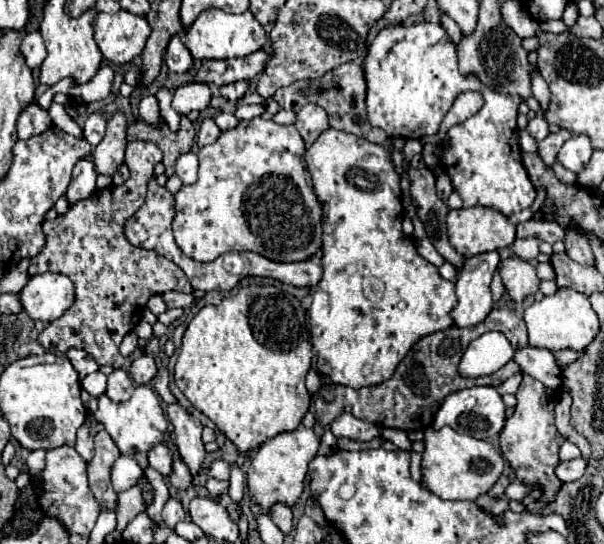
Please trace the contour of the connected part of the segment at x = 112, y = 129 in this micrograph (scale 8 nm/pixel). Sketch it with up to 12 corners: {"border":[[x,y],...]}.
{"border":[[115,112],[93,150],[99,174],[113,176],[125,158],[127,116]]}

